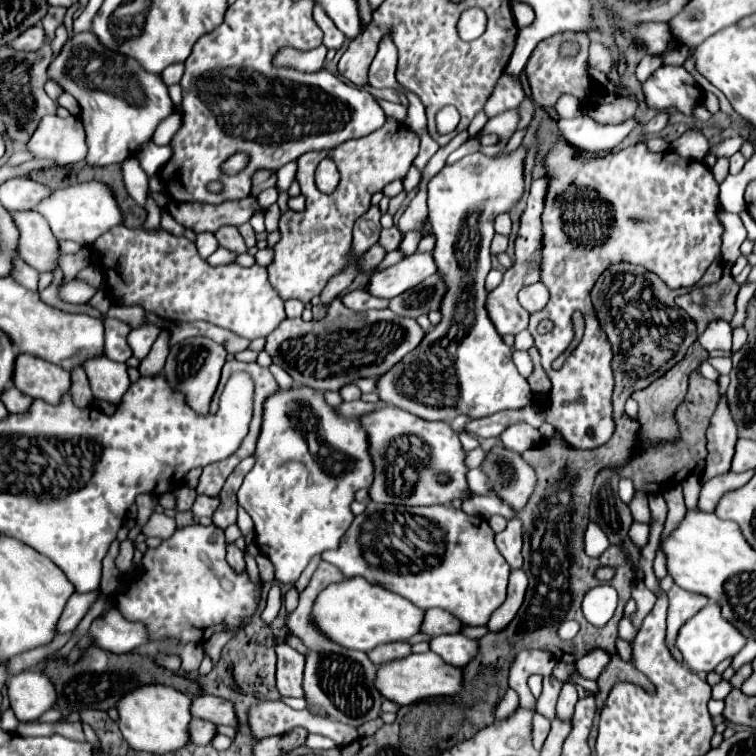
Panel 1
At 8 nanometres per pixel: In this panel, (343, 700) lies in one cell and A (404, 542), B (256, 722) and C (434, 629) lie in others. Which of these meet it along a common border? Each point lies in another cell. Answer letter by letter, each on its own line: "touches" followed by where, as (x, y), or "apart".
A: touches (334, 566)
B: touches (341, 722)
C: apart

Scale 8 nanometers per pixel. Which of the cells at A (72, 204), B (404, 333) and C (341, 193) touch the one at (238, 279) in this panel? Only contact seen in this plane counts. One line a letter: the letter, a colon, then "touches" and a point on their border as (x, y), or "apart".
A: touches (105, 232)
B: touches (274, 329)
C: touches (272, 286)

